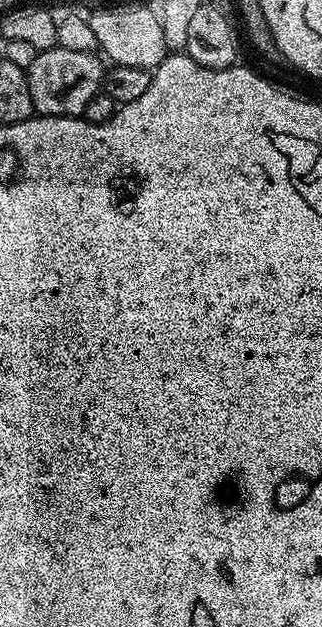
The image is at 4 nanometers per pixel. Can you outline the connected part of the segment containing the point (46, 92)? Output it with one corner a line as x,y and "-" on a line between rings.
60,46
39,51
36,61
25,68
28,93
32,93
35,112
42,117
81,116
88,101
103,90
104,66
101,62
103,60
97,54
76,53

